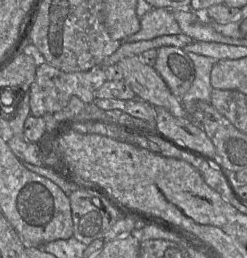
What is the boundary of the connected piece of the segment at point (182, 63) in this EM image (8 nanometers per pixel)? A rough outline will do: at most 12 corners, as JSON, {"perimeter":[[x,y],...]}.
{"perimeter":[[163,46],[154,68],[181,99],[195,78],[181,47]]}

